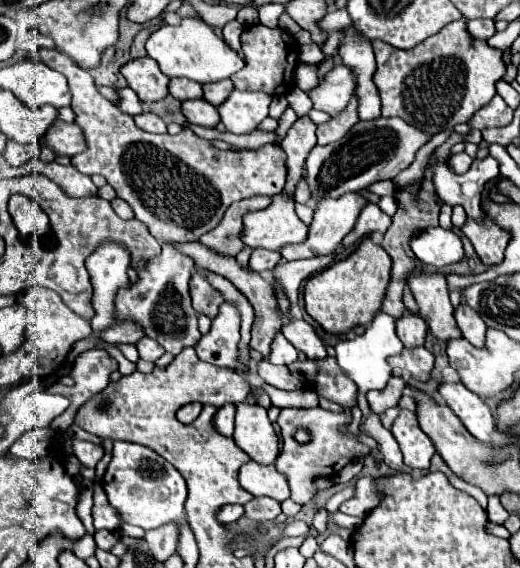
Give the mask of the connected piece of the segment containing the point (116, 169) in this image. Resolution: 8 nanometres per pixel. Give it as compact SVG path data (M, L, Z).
M42 48L38 56L44 60L46 66L62 72L68 78L68 86L72 92L70 108L74 110L76 122L80 124L86 136L88 150L82 154L76 154L72 158L72 166L86 176L102 174L108 180L108 184L114 186L116 194L124 202L130 204L130 208L134 210L134 216L146 224L146 228L158 242L170 242L170 244L172 242L198 242L202 234L210 232L222 220L224 210L232 202L258 196L258 194L274 196L282 192L288 172L284 164L284 152L280 146L266 144L258 148L258 152L224 152L224 150L218 150L212 142L198 138L192 130L186 130L186 128L178 136L144 132L134 124L134 118L130 114L124 114L118 106L108 102L98 92L92 76L86 70L78 68L72 62L72 58L64 56L58 50L48 50L48 48Z

